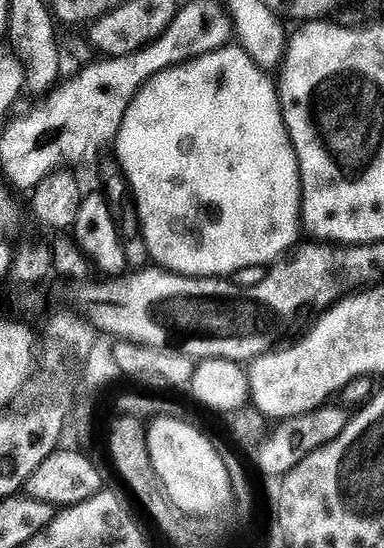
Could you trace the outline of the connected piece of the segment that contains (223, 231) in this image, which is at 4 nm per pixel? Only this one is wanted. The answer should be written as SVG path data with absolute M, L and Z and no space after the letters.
M229 44L222 50L215 50L212 54L203 54L201 58L194 58L183 64L173 65L172 69L163 70L161 74L155 74L153 78L144 83L144 87L136 93L134 100L128 105L128 111L122 120L122 128L114 140L117 158L115 161L118 163L119 169L122 171L124 177L128 179L128 189L136 203L136 213L140 216L142 236L148 245L148 253L151 261L155 263L157 267L172 271L175 274L187 275L190 278L223 278L232 275L234 272L238 272L238 268L268 266L285 257L285 255L297 245L296 237L299 236L300 230L302 234L302 187L300 185L300 162L296 158L296 149L293 148L292 141L288 135L288 126L284 123L284 112L280 108L280 96L277 87L274 85L273 79L271 82L268 78L271 77L257 66L255 60L252 59L245 50L241 50L239 45Z

